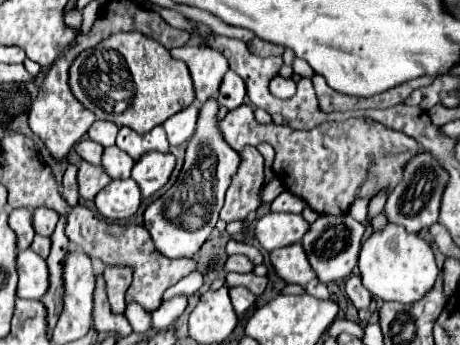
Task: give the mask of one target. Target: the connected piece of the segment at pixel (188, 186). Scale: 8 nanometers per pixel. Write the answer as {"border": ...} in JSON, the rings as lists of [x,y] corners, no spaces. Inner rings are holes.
{"border":[[[208,99],[200,107],[198,127],[192,139],[188,141],[186,161],[178,175],[178,181],[162,197],[152,201],[144,211],[144,227],[150,231],[154,247],[162,255],[192,257],[210,237],[218,221],[218,211],[224,203],[224,193],[228,189],[230,177],[236,173],[238,167],[238,153],[228,147],[224,139],[220,139],[220,133],[216,131],[216,113],[218,103],[214,99]],[[168,213],[172,219],[168,217]]]}

